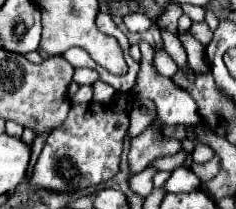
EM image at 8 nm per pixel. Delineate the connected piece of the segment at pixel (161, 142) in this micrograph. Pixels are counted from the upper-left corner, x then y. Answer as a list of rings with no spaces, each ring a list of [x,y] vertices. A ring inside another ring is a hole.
[[[151,123],[141,135],[137,135],[131,143],[129,151],[129,169],[131,173],[139,173],[145,165],[153,163],[157,157],[173,155],[181,151],[181,143],[173,137],[159,133],[157,125]]]

